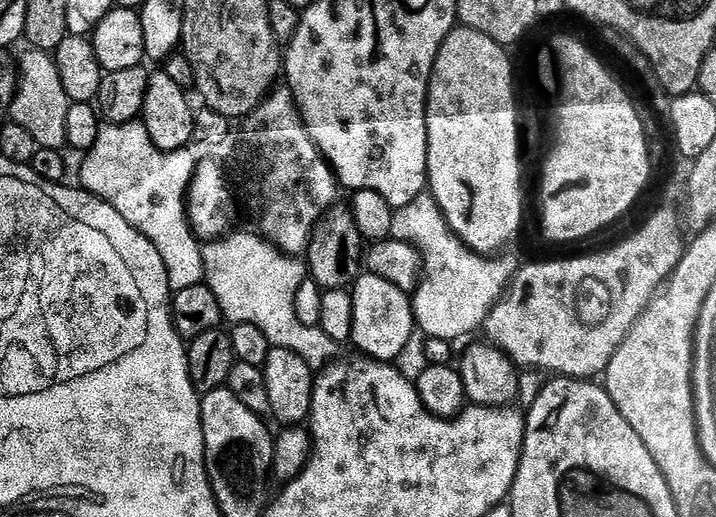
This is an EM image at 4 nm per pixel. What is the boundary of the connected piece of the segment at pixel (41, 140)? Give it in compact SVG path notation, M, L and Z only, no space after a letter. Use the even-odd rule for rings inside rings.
M28 50L18 60L18 87L12 103L11 119L26 126L34 134L34 142L41 148L63 149L68 143L66 114L70 101L66 90L62 90L62 74L58 74L55 59L47 52Z

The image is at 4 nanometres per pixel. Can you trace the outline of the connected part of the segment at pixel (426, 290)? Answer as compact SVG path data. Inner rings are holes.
M425 194L414 198L404 208L395 209L392 217L391 239L404 240L412 245L420 253L422 261L422 273L424 277L420 280L420 289L412 300L412 311L416 313L416 326L425 337L446 339L451 342L458 341L459 336L468 336L475 328L479 329L484 321L488 319L492 309L500 303L510 284L510 272L508 276L508 264L504 260L487 260L487 255L473 251L468 245L460 241L459 236L453 232L444 217L435 197Z

